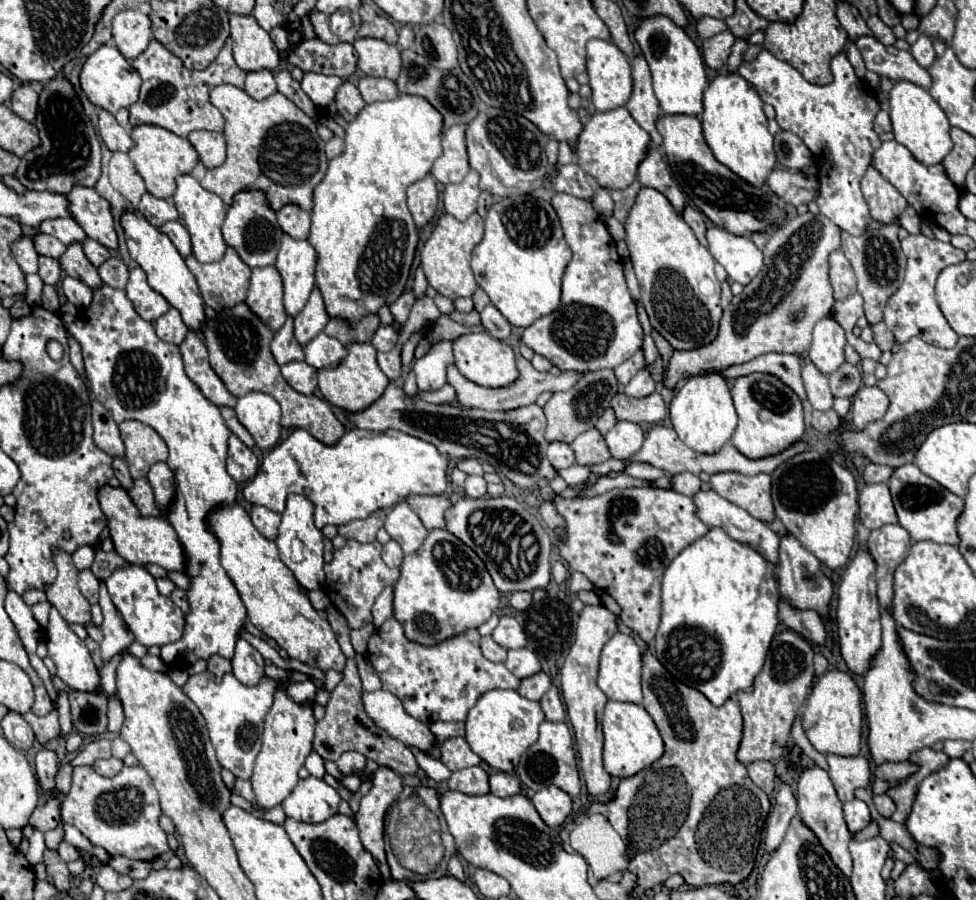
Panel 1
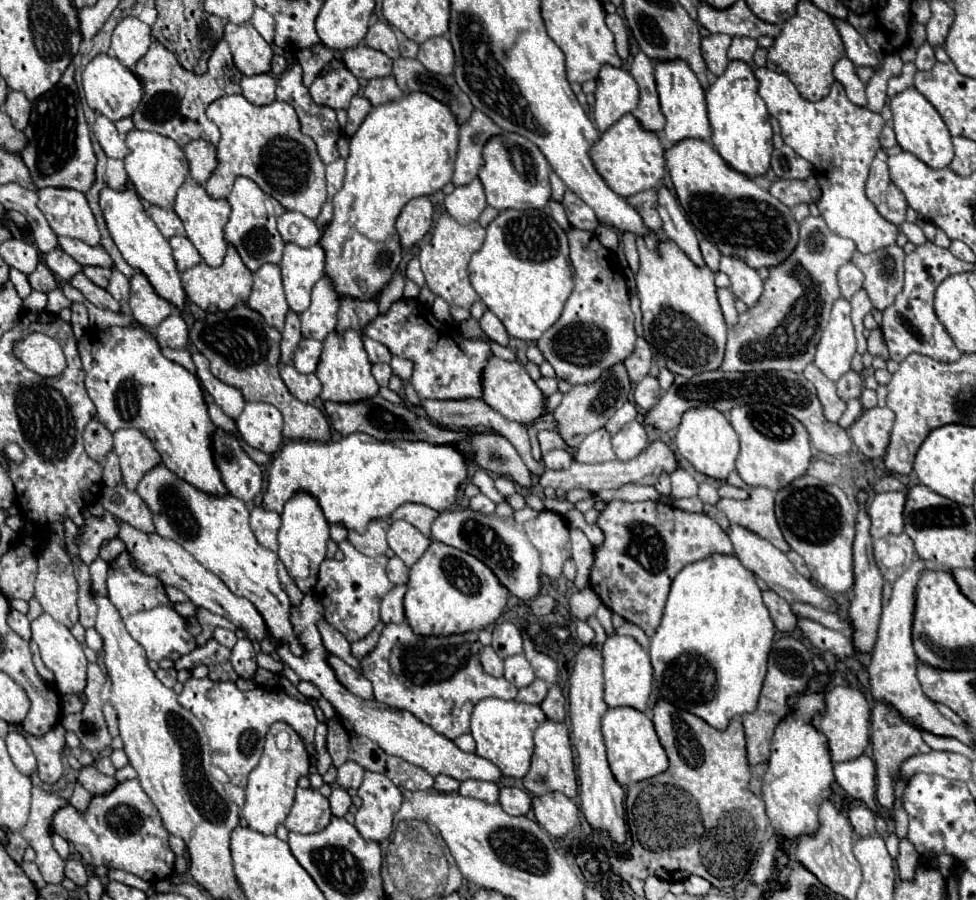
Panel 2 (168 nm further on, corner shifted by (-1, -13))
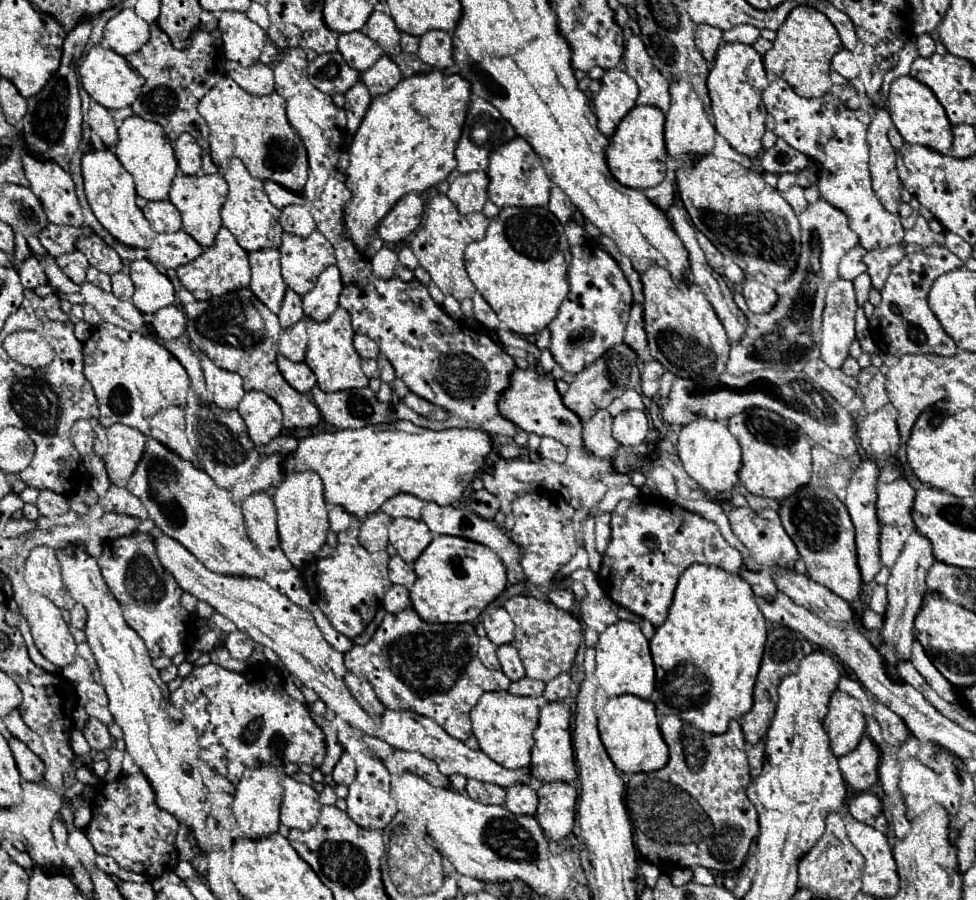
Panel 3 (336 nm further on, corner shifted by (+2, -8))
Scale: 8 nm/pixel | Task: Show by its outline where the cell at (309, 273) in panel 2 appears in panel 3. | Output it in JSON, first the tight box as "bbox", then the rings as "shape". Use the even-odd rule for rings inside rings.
{"bbox":[279,230,335,296],"shape":[[[317,230],[307,238],[285,234],[279,250],[281,250],[283,280],[287,288],[299,296],[307,294],[313,288],[317,276],[327,266],[335,264],[331,244]]]}

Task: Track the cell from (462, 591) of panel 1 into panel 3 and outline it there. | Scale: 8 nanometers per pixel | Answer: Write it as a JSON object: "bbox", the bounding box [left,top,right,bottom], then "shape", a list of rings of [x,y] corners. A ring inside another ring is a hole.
{"bbox":[409,536,507,624],"shape":[[[435,536],[413,562],[415,582],[409,588],[411,608],[435,624],[473,622],[505,590],[507,574],[499,556],[477,542],[457,536]]]}

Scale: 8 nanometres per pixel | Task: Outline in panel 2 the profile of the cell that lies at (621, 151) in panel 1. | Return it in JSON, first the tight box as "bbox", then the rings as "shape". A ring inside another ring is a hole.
{"bbox":[590,115,664,197],"shape":[[[624,115],[608,131],[604,131],[592,145],[590,159],[608,187],[620,197],[630,197],[640,191],[654,189],[664,177],[664,149],[660,139],[656,133],[642,129],[634,115]]]}

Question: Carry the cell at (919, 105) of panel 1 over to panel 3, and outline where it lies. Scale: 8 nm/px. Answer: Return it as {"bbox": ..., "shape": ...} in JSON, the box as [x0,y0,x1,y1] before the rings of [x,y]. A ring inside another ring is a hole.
{"bbox":[885,76,953,154],"shape":[[[903,76],[903,78],[893,80],[889,96],[885,100],[885,106],[889,108],[891,120],[905,142],[921,144],[921,146],[927,146],[927,148],[937,150],[941,154],[951,152],[951,140],[953,140],[951,124],[947,120],[943,106],[939,104],[939,100],[933,96],[933,92],[925,84],[921,84],[919,80],[911,78],[911,76]]]}

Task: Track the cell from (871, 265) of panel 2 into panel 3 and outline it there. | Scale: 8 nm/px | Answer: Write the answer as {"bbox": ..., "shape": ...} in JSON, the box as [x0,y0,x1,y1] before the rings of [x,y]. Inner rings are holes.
{"bbox":[863,244,905,290],"shape":[[[897,244],[897,246],[887,246],[885,250],[871,250],[863,256],[863,264],[867,266],[867,272],[871,276],[871,284],[875,290],[881,290],[891,268],[897,266],[897,262],[901,262],[901,258],[905,256],[905,246]]]}

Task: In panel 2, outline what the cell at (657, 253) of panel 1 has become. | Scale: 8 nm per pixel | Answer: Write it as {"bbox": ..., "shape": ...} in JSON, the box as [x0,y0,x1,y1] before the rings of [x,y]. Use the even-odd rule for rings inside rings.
{"bbox":[636,235,726,377],"shape":[[[640,235],[636,237],[636,247],[640,255],[640,269],[636,273],[636,289],[638,299],[644,315],[644,339],[648,341],[652,353],[656,359],[664,361],[664,365],[678,375],[694,377],[704,371],[714,371],[720,367],[724,359],[724,345],[726,345],[726,329],[724,315],[720,311],[720,303],[716,299],[716,285],[714,285],[714,273],[708,265],[696,267],[672,239],[660,239],[656,251],[648,251],[644,247],[644,239]]]}

